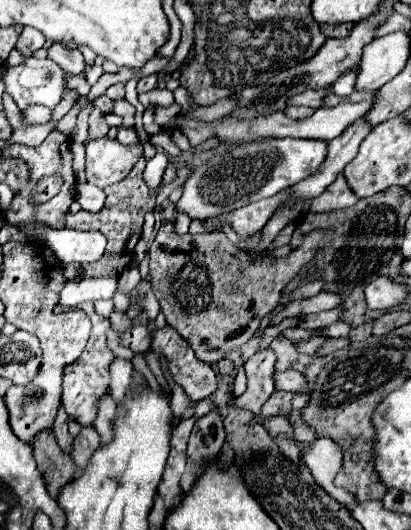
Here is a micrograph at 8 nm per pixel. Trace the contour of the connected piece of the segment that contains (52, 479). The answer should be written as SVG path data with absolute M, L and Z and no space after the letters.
M42 432L34 442L34 458L38 462L38 468L44 474L48 494L52 498L58 498L60 488L64 488L70 480L76 480L80 476L78 466L70 460L68 454L58 448L58 442L54 438L54 432Z

